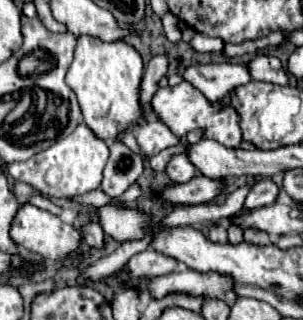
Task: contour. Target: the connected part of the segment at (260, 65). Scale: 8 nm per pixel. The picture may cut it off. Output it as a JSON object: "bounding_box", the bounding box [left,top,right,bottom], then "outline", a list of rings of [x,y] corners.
{"bounding_box":[247,55,287,85],"outline":[[[255,55],[249,63],[247,69],[251,73],[251,79],[257,81],[269,81],[275,85],[287,85],[287,75],[281,67],[281,61],[271,55]]]}

